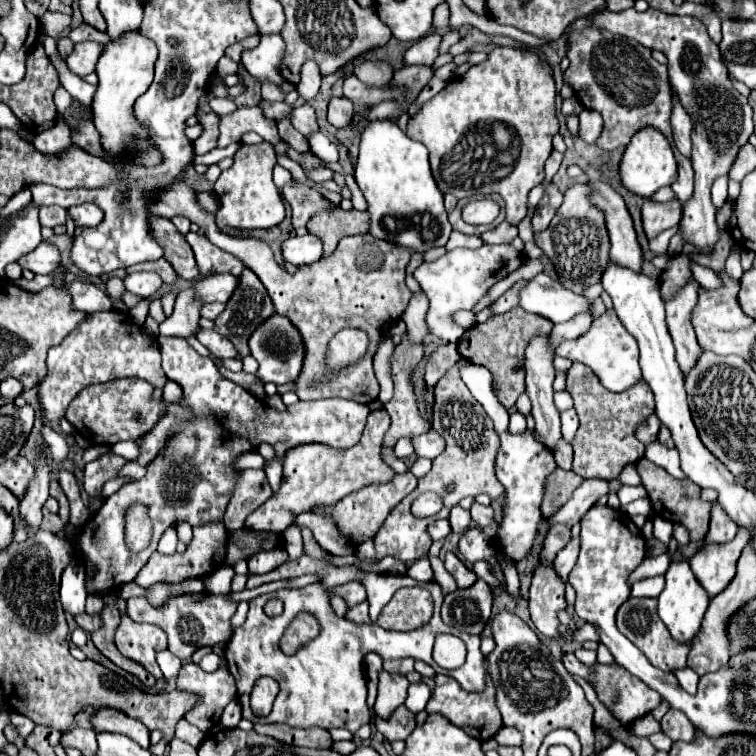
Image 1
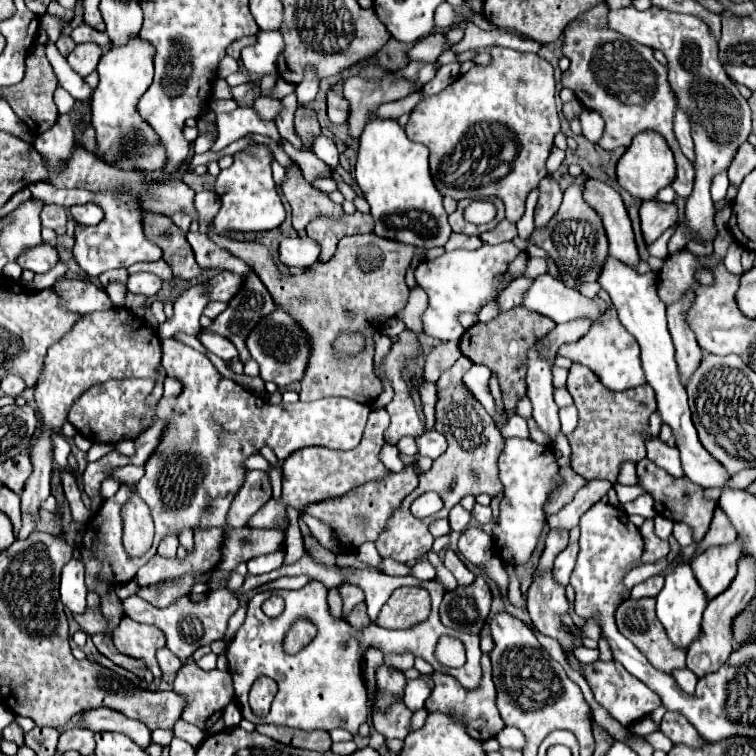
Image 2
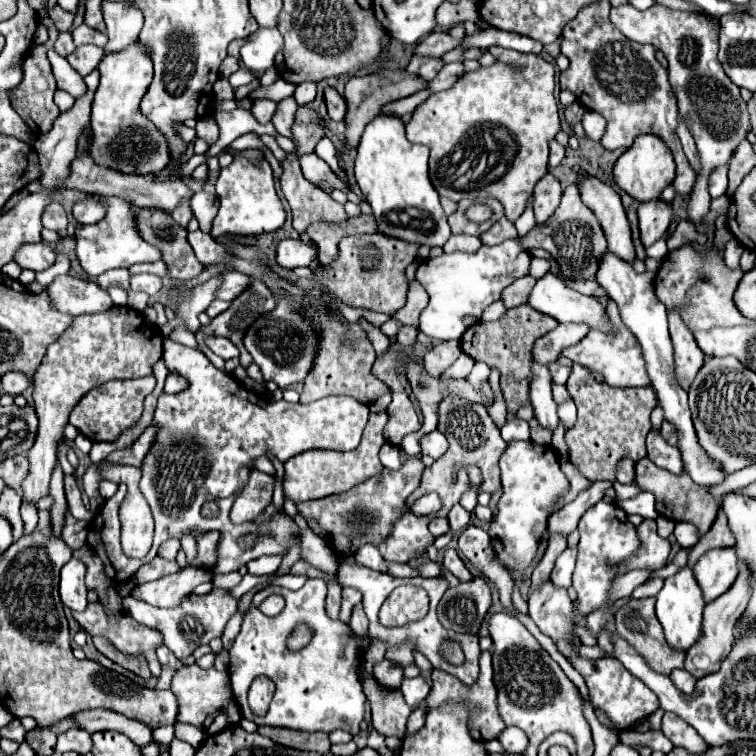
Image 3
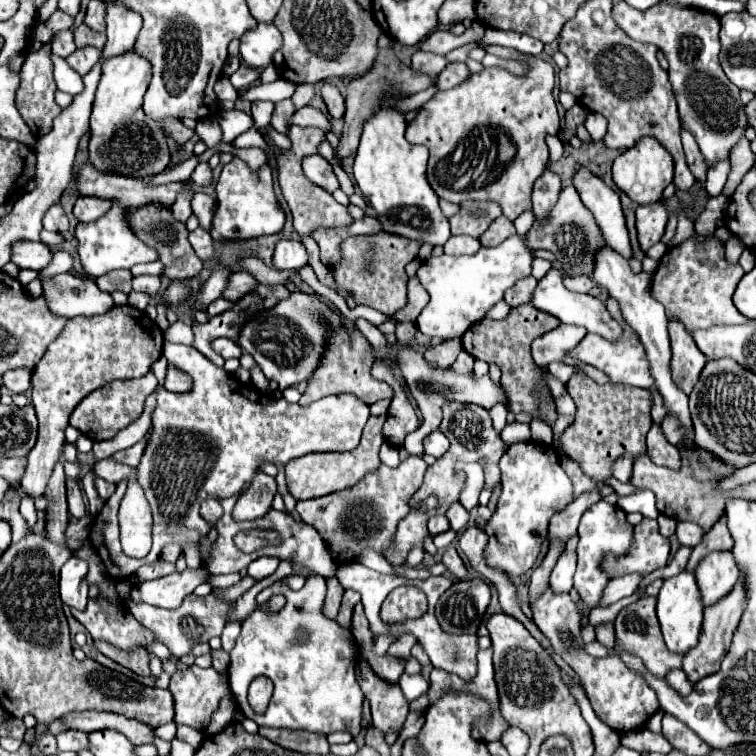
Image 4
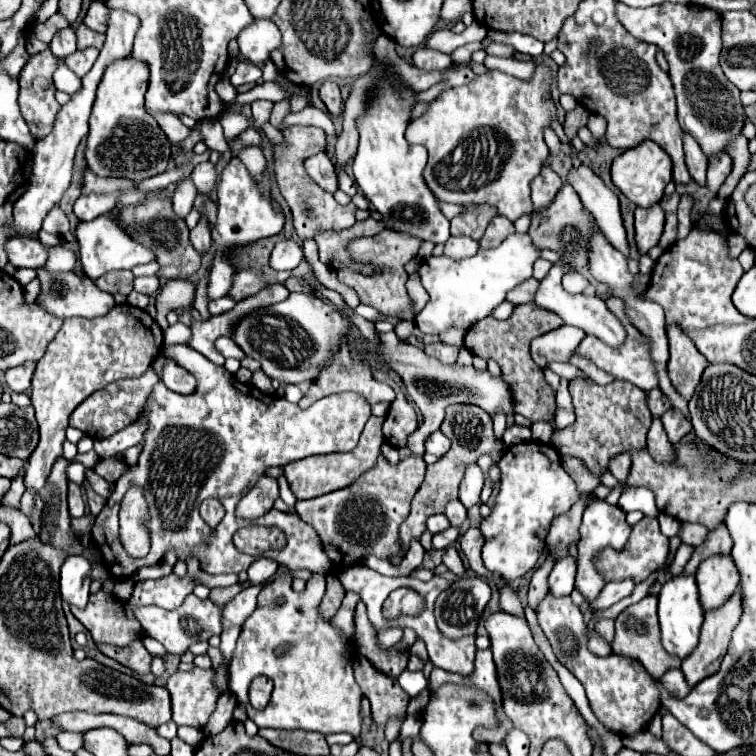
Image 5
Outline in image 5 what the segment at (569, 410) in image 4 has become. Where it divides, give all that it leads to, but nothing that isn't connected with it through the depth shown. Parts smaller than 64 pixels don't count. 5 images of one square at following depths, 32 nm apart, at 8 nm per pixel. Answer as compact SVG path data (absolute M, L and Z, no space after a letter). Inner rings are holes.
M560 380L560 388L558 388L558 394L556 394L556 404L560 408L570 408L572 410L572 404L570 404L570 394L568 394L568 380Z

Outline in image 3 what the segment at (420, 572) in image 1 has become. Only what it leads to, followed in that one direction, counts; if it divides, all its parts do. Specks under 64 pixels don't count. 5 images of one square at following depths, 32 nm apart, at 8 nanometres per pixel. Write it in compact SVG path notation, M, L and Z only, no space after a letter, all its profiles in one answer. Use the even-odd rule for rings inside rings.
M430 562L430 564L420 564L418 570L422 572L424 578L432 578L432 576L440 576L442 570L444 570L444 566L440 562L438 564L436 562Z

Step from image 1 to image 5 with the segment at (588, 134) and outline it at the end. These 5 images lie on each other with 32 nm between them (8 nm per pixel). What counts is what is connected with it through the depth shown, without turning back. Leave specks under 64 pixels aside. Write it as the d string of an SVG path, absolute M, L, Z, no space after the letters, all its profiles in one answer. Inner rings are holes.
M590 114L590 120L588 120L588 128L592 130L592 134L596 138L602 138L604 132L606 132L606 120L598 114Z

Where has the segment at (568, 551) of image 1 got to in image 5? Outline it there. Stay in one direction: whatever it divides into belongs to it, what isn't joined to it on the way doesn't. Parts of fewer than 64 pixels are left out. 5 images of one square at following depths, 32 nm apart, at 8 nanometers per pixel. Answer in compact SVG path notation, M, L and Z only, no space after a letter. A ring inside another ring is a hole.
M566 556L558 560L548 576L548 592L552 596L570 596L574 590L574 576L576 576L576 564L572 556Z

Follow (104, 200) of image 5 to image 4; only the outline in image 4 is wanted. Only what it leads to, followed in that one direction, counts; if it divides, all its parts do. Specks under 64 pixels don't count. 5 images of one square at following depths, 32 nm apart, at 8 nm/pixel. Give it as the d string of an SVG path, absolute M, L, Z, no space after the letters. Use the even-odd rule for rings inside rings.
M80 196L74 204L74 216L80 222L92 222L104 216L112 206L112 200L98 198L98 196Z

